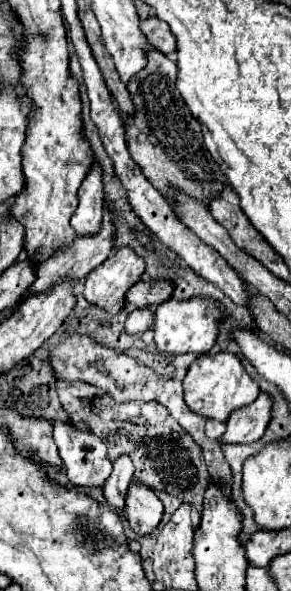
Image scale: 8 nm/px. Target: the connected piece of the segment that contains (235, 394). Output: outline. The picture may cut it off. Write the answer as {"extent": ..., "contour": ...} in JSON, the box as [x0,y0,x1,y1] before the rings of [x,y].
{"extent":[184,353,260,423],"contour":[[[218,353],[214,357],[202,355],[188,367],[188,373],[184,377],[184,395],[186,395],[186,405],[190,411],[198,413],[204,419],[226,423],[228,415],[234,409],[250,405],[260,395],[260,391],[258,391],[258,385],[244,371],[236,355]]]}

